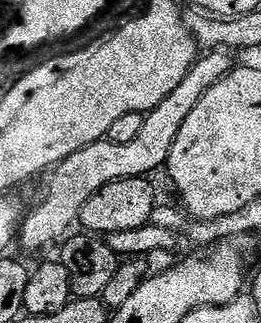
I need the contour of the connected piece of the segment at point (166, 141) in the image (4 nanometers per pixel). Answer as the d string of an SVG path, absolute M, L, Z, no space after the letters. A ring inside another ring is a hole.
M210 51L199 56L198 60L194 62L194 66L188 71L188 75L184 75L184 80L172 90L172 95L168 95L168 99L164 99L164 103L160 103L146 114L144 127L140 130L140 136L137 139L132 139L128 143L112 143L103 139L76 151L76 155L55 165L49 174L50 182L46 185L46 194L43 195L42 202L31 213L29 210L25 214L20 230L20 245L22 241L22 245L26 249L46 249L53 241L61 242L73 230L70 228L76 225L84 203L88 203L88 199L92 199L92 195L96 195L96 191L100 191L104 187L108 187L108 183L116 183L120 179L149 178L150 173L156 172L161 165L163 168L170 160L172 143L176 143L176 135L180 135L180 127L184 127L184 119L188 119L188 115L192 115L196 103L200 103L200 99L204 99L204 95L208 95L208 91L212 87L216 87L216 83L220 83L220 79L224 79L230 70L235 68L236 61L230 57L233 56L226 51Z

